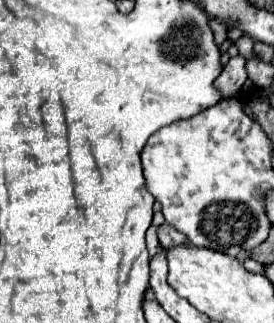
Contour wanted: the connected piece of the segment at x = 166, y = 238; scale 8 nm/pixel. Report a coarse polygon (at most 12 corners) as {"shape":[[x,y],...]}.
{"shape":[[170,224],[158,226],[158,240],[162,248],[172,248],[186,242]]}

